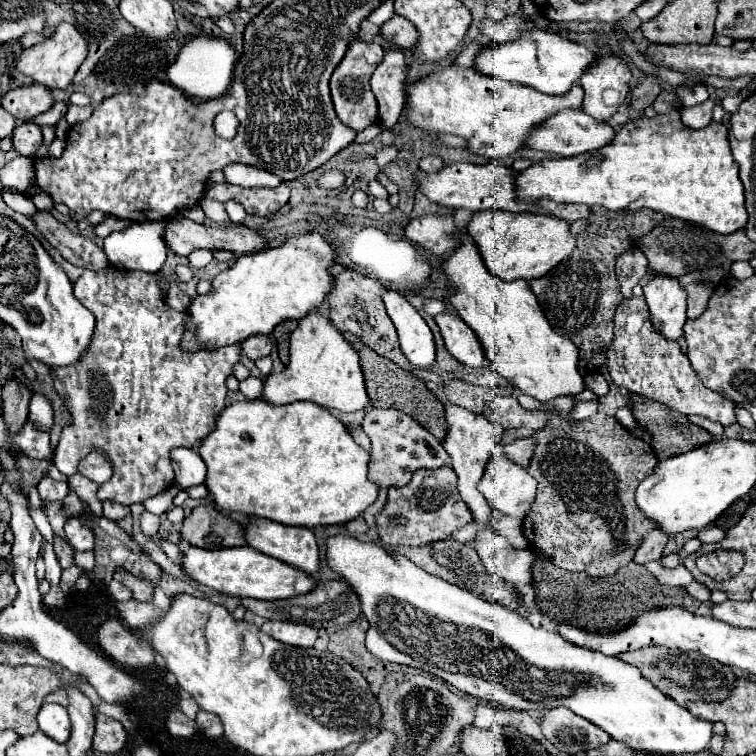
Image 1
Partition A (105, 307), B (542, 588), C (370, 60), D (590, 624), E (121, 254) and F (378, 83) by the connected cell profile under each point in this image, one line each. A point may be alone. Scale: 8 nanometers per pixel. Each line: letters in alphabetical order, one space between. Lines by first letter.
A
B D
C
E
F

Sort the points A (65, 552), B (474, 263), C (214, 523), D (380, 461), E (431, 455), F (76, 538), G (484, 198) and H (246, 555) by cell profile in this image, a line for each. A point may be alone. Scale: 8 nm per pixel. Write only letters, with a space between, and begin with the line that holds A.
A
B
C
D E
F
G
H

